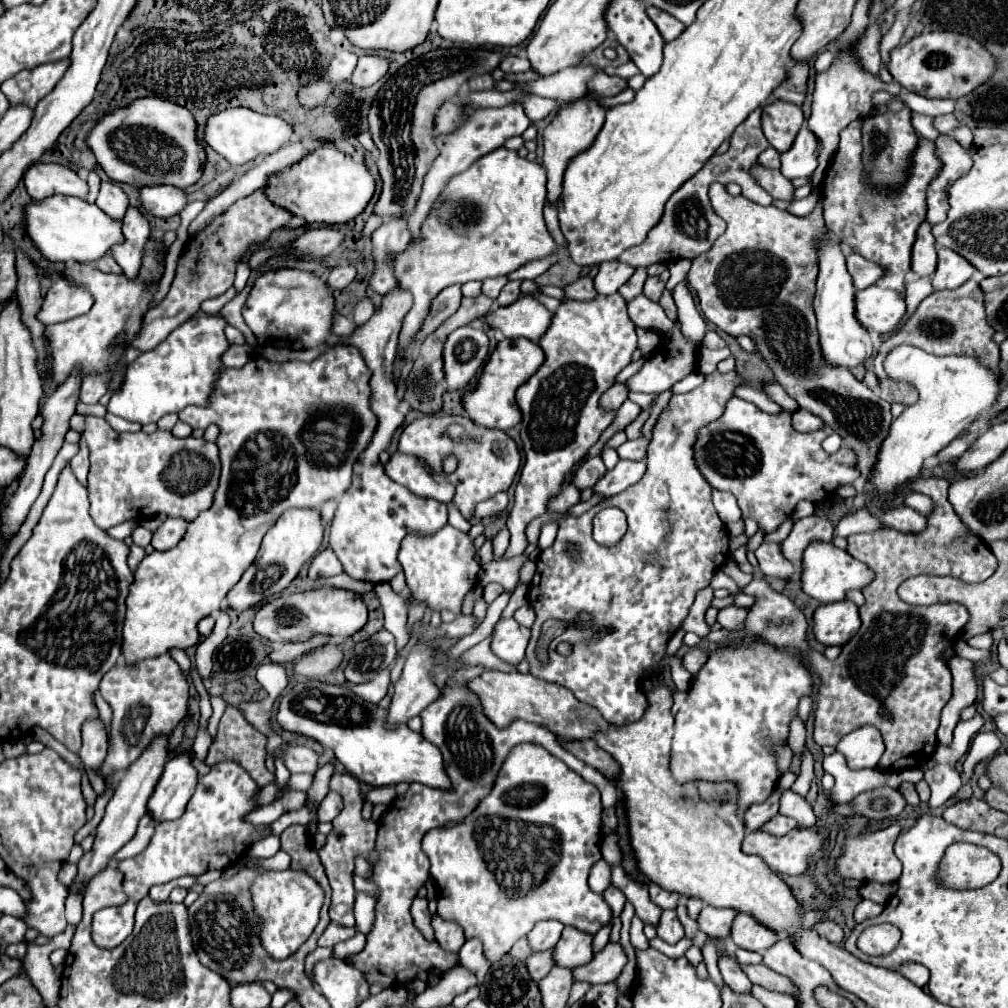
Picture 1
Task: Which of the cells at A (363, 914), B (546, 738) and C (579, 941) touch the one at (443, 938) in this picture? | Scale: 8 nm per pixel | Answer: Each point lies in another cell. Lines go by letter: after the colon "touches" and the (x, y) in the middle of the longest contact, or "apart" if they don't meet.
A: apart
B: touches (444, 948)
C: apart

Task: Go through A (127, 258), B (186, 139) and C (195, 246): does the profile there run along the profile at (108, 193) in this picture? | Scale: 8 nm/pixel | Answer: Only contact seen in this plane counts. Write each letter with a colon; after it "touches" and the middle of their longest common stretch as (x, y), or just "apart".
A: touches (124, 213)
B: touches (116, 183)
C: apart

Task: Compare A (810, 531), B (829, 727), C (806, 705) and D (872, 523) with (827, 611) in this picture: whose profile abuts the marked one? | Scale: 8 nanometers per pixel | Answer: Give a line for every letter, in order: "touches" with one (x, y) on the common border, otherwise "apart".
A: apart
B: touches (857, 629)
C: apart
D: apart

